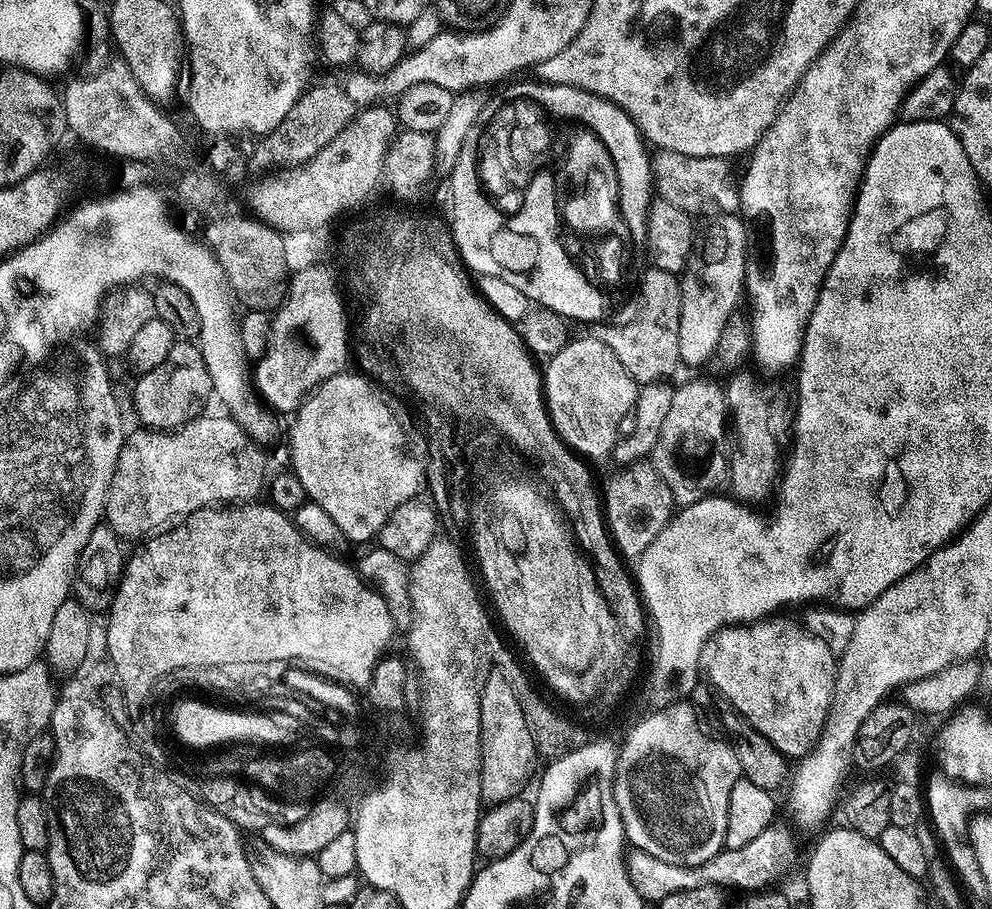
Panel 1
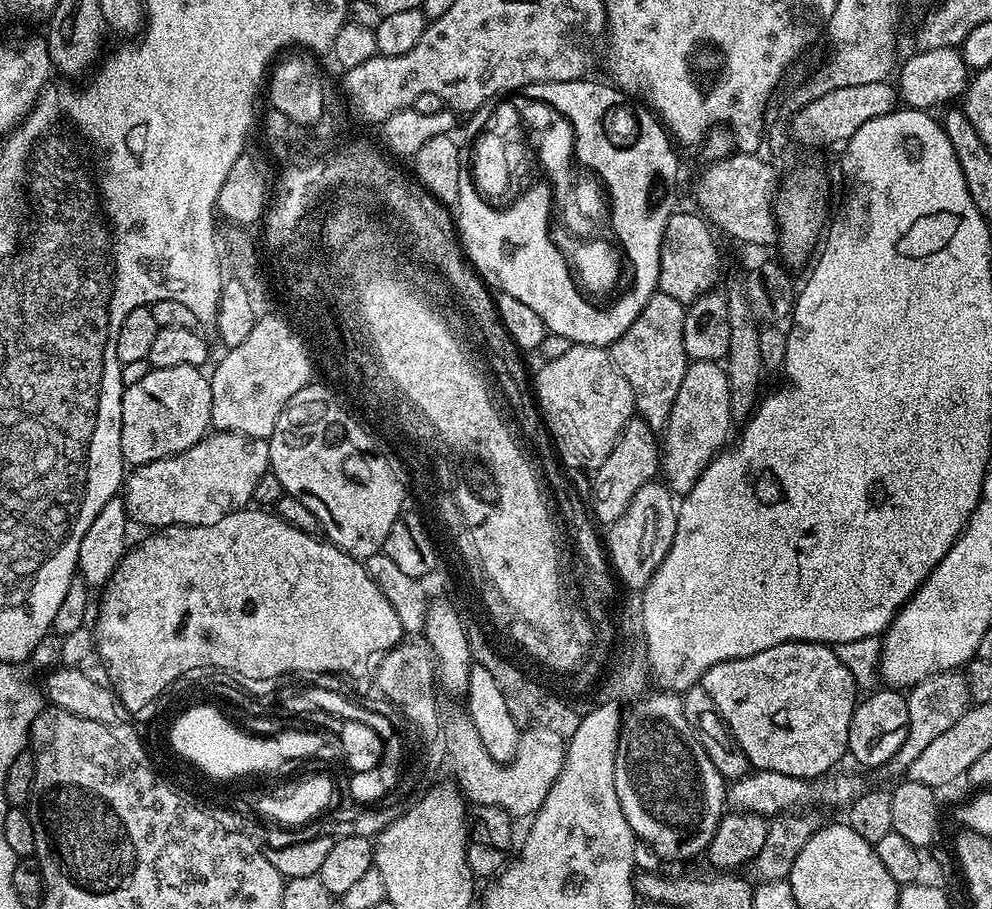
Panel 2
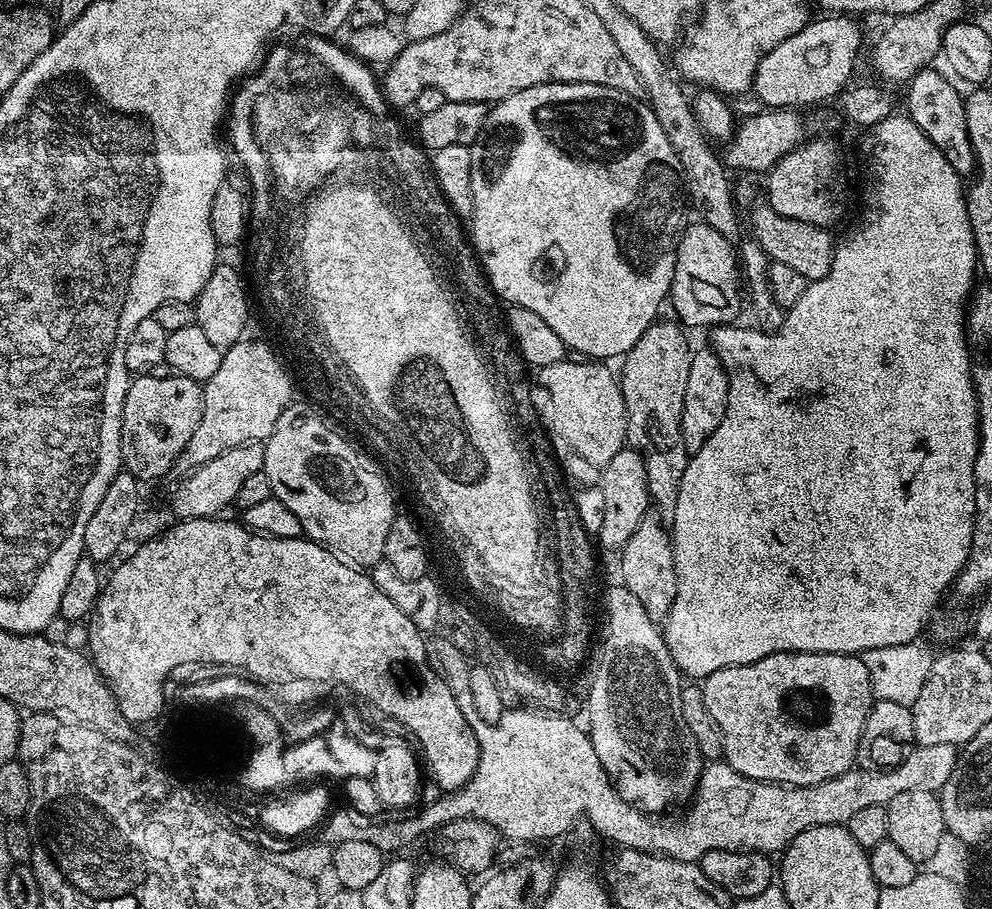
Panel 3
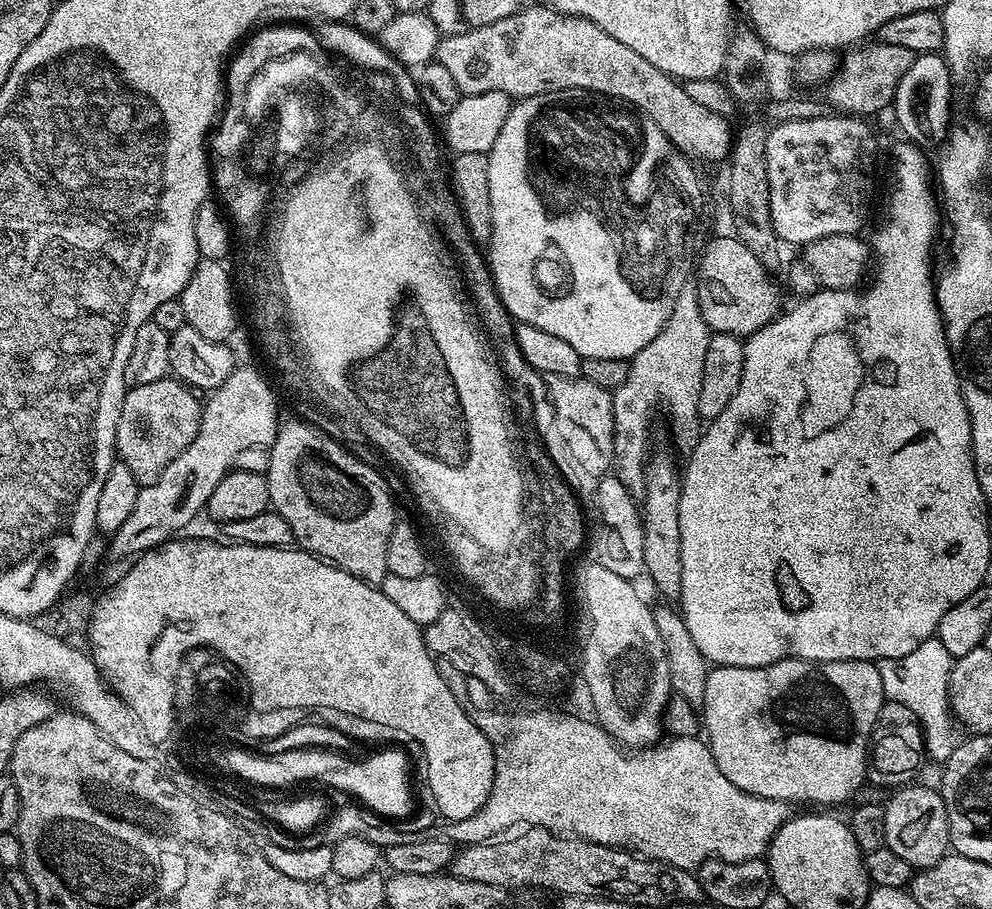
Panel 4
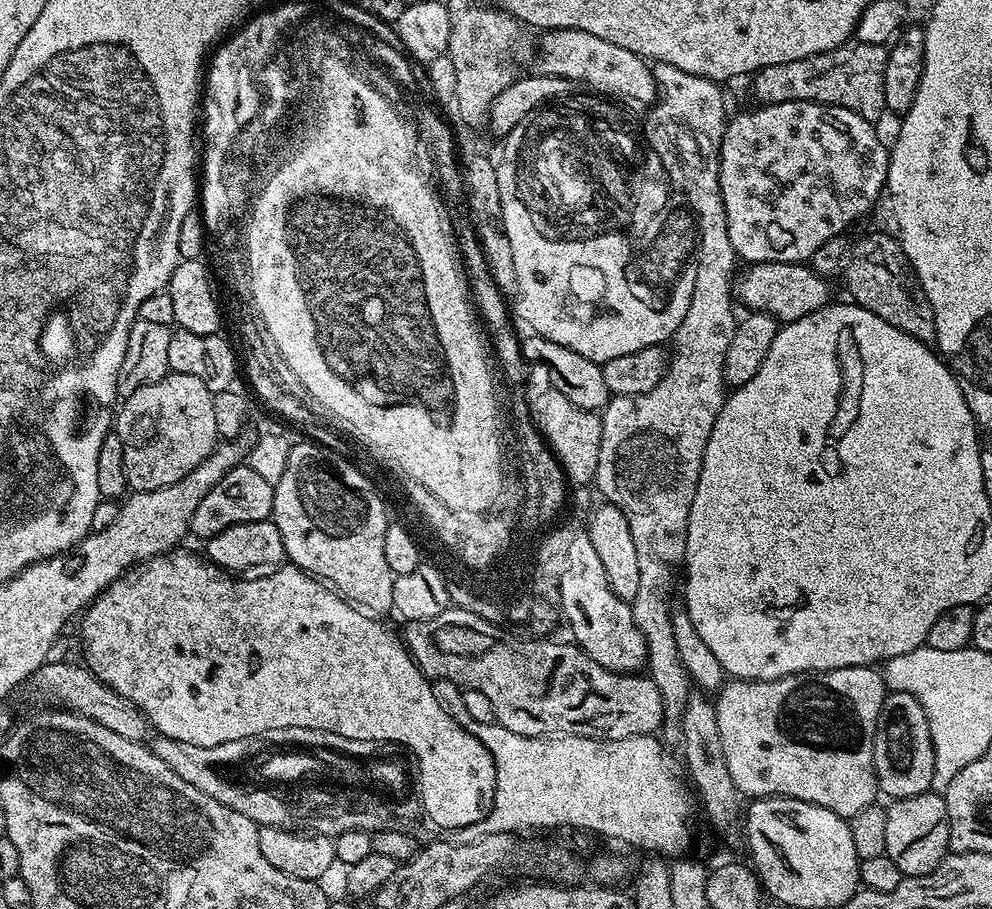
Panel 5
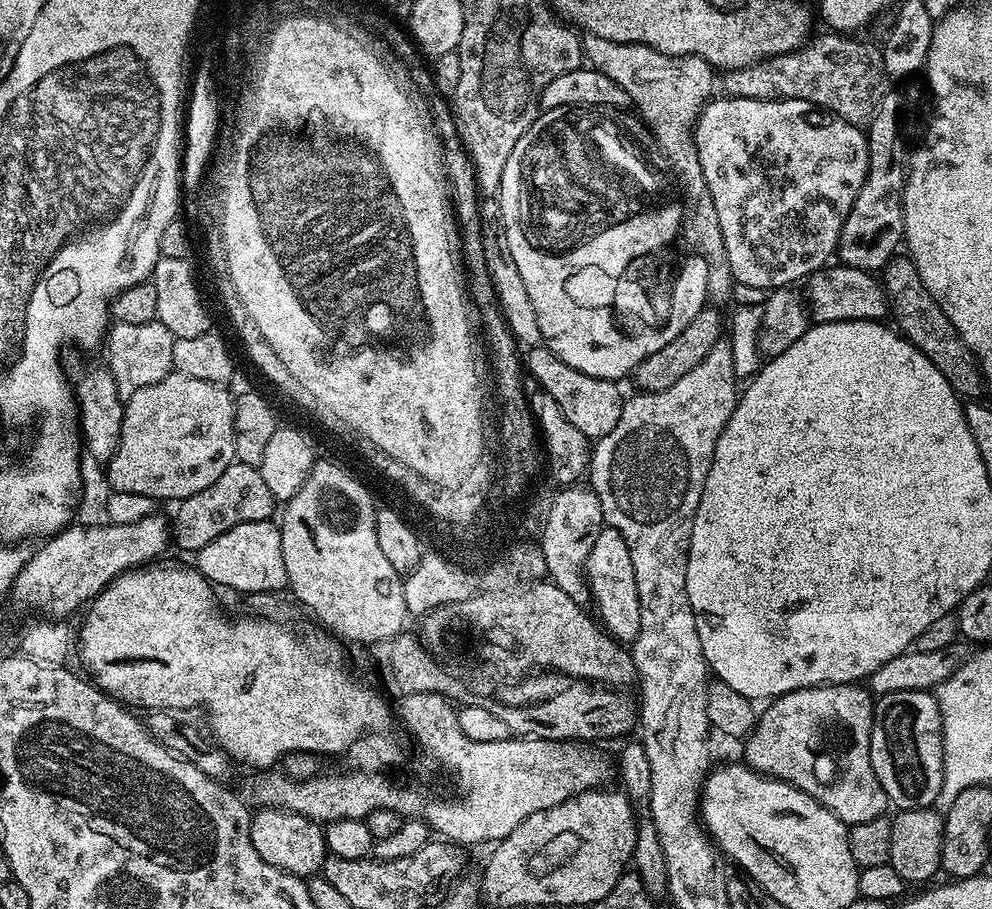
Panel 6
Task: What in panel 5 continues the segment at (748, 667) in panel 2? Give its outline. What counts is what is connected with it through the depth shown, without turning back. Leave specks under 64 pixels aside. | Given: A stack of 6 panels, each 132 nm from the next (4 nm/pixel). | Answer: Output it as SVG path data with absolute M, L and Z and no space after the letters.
M872 666L799 672L797 676L777 680L729 679L715 693L714 705L726 767L739 795L744 798L785 796L822 806L845 818L877 803L874 734L885 695L883 675Z

